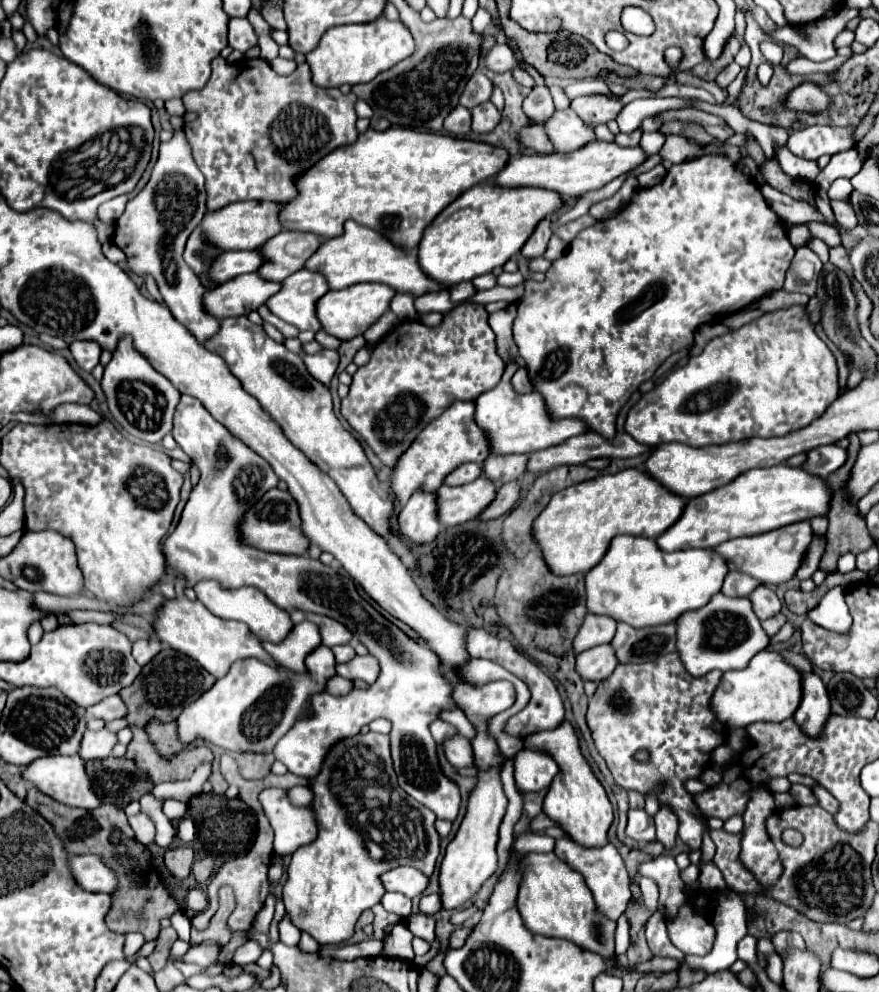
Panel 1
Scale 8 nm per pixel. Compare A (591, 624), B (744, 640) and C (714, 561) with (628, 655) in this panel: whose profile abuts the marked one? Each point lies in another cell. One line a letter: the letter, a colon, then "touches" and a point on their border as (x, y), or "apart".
A: touches (615, 632)
B: touches (676, 636)
C: touches (644, 626)

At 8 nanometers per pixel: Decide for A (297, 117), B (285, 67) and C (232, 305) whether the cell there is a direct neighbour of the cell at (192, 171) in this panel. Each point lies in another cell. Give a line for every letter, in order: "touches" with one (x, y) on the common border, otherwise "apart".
A: touches (197, 168)
B: apart
C: touches (205, 308)

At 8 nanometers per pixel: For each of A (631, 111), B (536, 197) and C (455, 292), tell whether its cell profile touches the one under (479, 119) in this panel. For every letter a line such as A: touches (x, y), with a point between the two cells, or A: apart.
A: apart
B: apart
C: apart

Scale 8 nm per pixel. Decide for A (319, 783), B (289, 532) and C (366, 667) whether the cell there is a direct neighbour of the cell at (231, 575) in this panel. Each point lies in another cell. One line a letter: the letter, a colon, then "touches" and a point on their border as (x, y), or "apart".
A: touches (403, 788)
B: touches (260, 548)
C: touches (378, 665)

